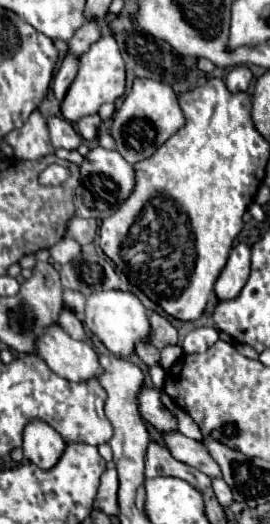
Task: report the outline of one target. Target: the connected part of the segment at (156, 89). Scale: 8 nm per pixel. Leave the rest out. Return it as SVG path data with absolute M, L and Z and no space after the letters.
M137 78L133 82L129 96L123 100L123 106L113 114L111 136L117 144L115 150L129 164L135 164L135 162L141 162L143 158L149 158L183 124L185 124L183 112L177 104L175 92L169 86L151 78Z

